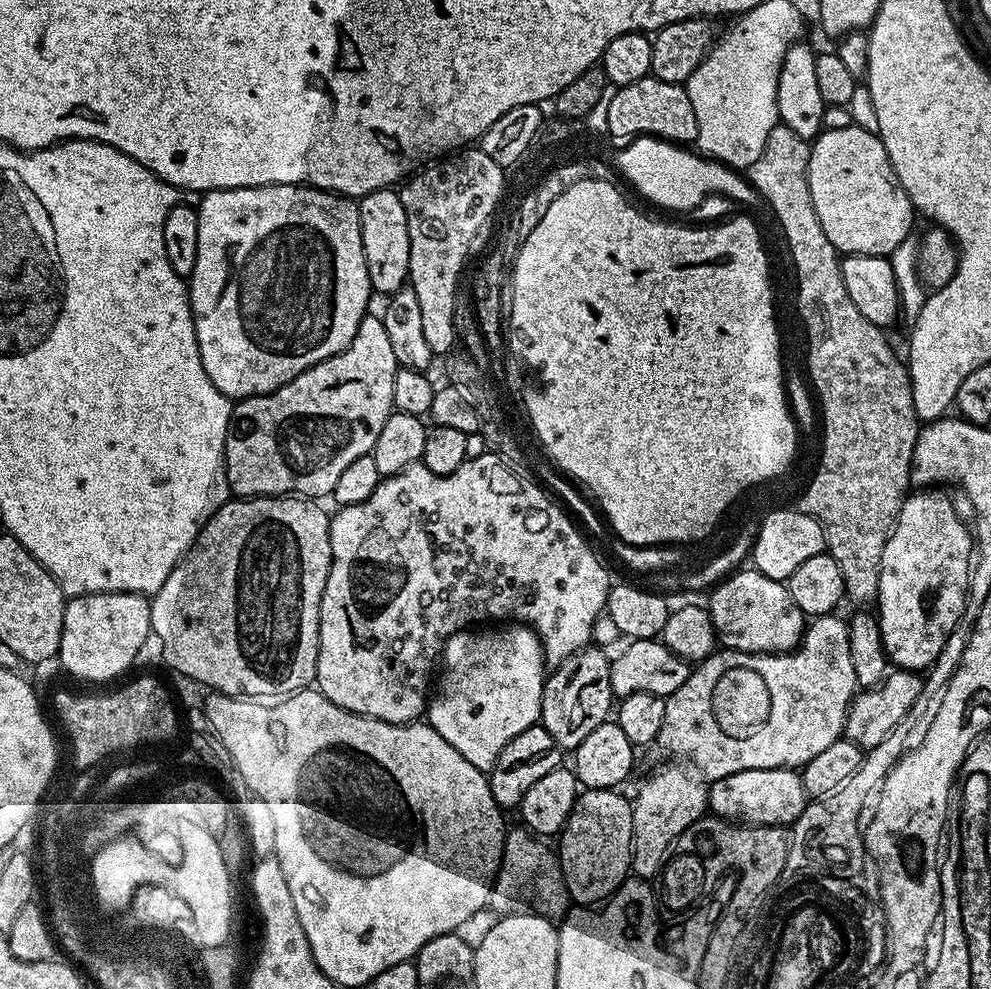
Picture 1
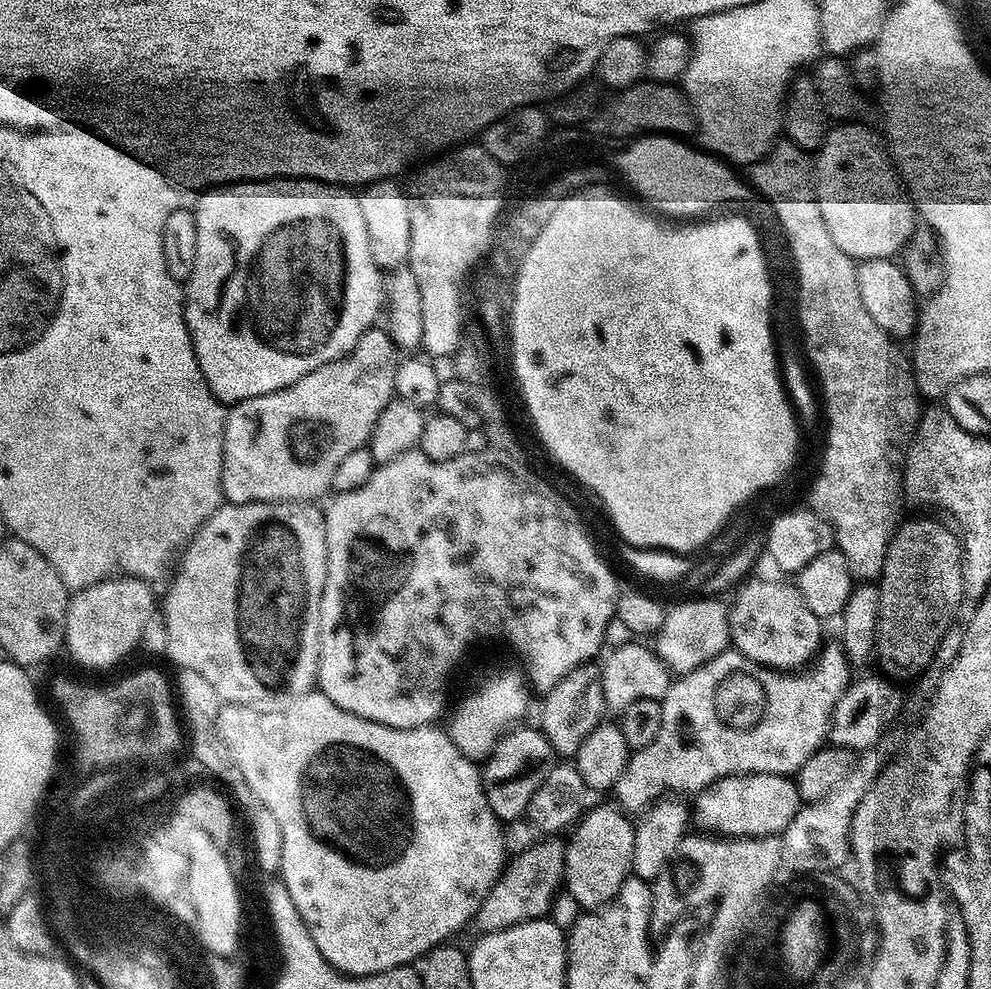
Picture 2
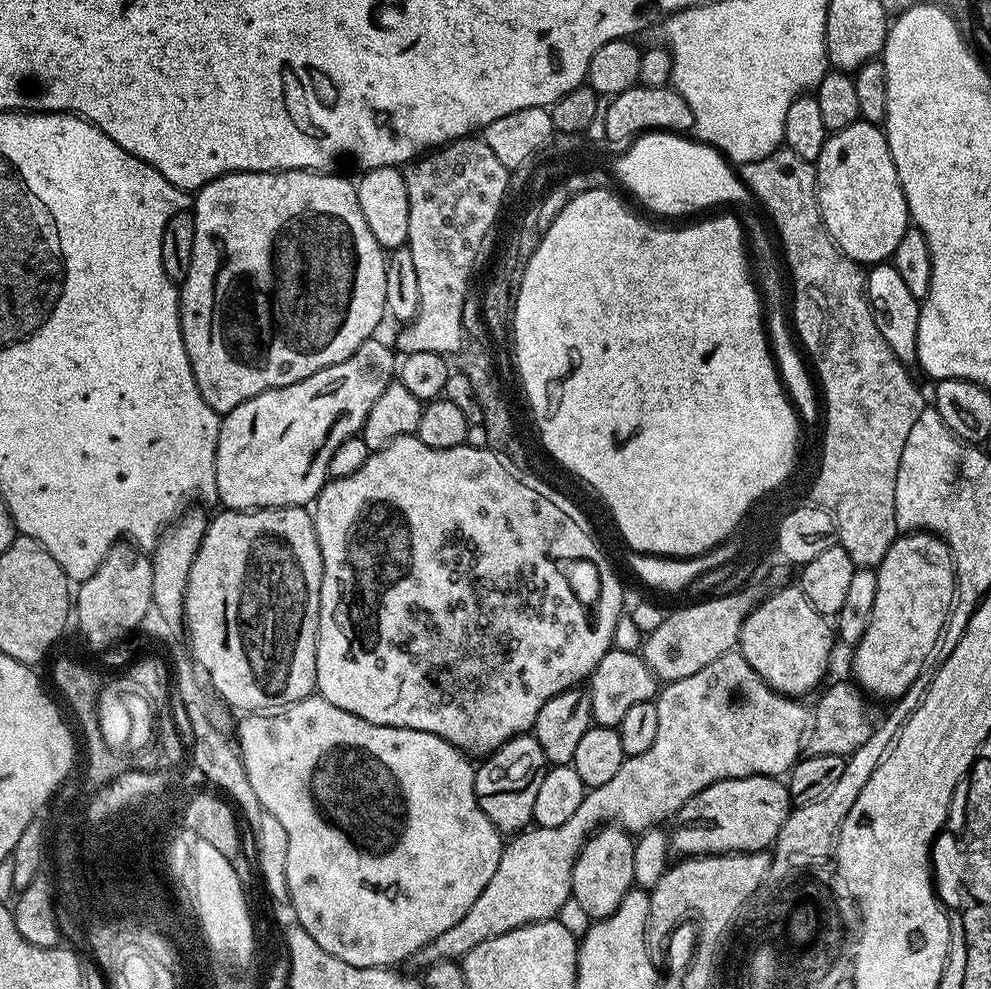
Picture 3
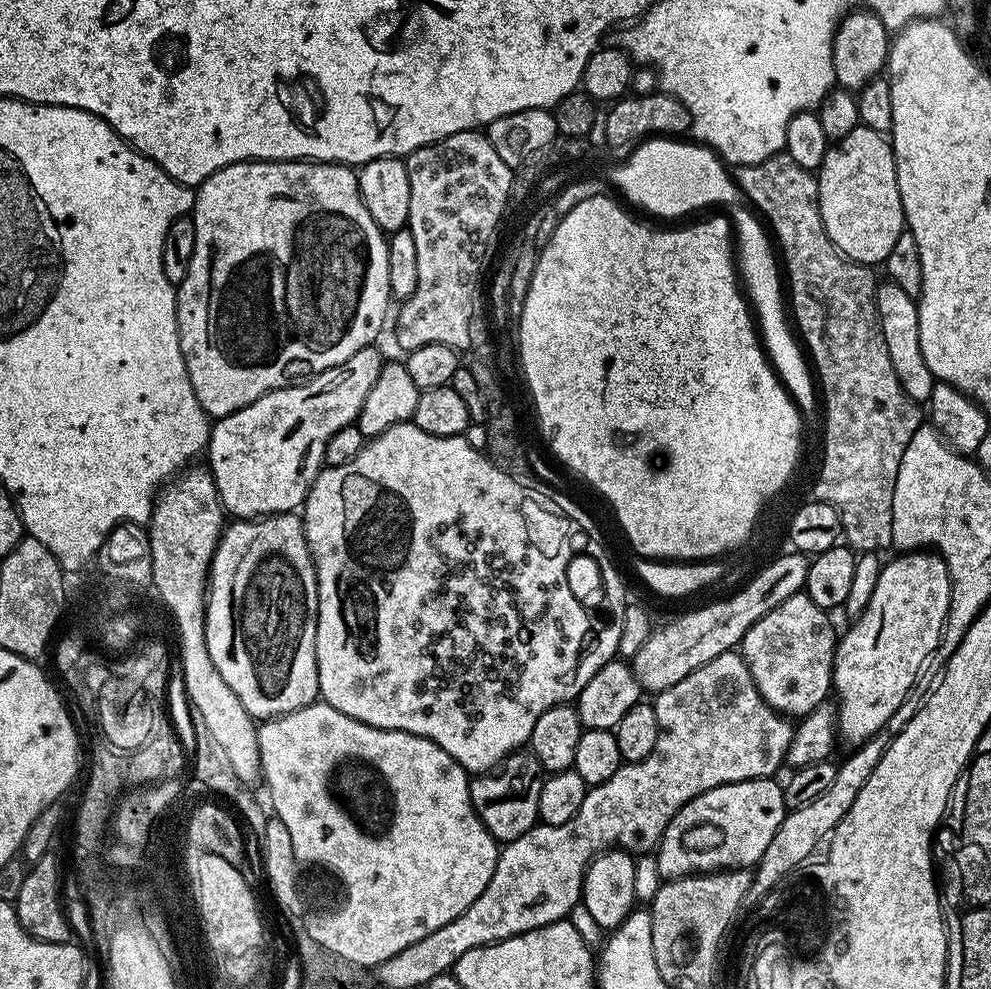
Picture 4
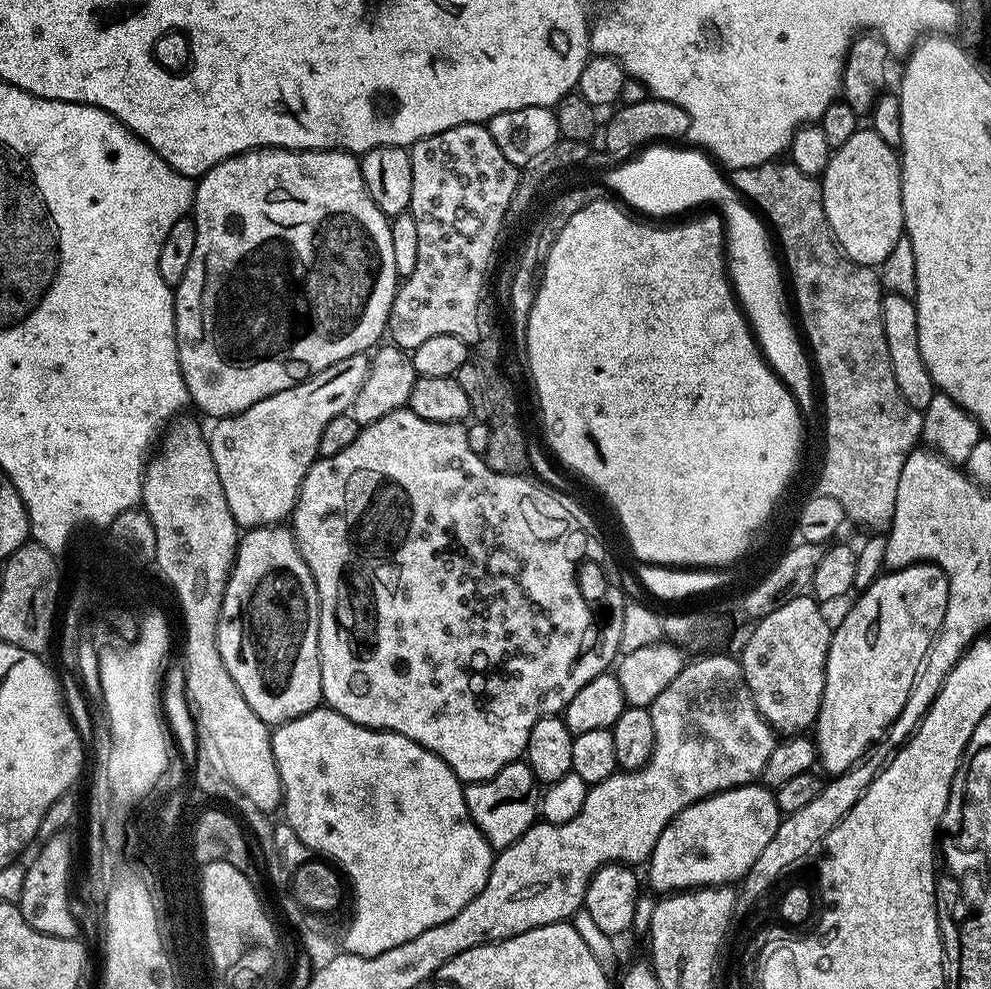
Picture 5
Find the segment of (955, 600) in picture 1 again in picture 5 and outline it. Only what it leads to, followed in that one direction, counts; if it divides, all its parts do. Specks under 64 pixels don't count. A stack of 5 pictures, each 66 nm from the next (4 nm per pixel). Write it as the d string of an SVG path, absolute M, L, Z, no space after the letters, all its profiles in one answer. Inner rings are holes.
M927 562L893 568L879 575L871 586L856 597L852 609L841 618L840 625L835 625L832 634L826 658L826 682L814 725L816 759L829 777L841 776L846 769L857 764L869 748L886 734L890 722L898 718L902 706L906 706L906 698L910 698L910 686L914 686L916 674L928 656L928 649L944 625L948 605L948 576L943 568Z

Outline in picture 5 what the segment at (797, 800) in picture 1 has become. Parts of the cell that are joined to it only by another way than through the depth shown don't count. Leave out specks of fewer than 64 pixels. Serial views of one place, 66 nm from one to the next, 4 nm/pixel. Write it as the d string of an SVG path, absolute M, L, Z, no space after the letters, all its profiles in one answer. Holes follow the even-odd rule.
M760 782L743 784L740 788L731 788L686 806L686 810L677 814L666 826L666 830L662 830L652 855L646 861L647 887L649 884L654 891L660 892L656 894L671 894L690 888L719 888L735 885L743 880L750 866L754 866L758 854L762 854L762 849L770 843L770 838L774 838L774 830L778 830L781 819L782 813L776 801L775 791L765 788Z

